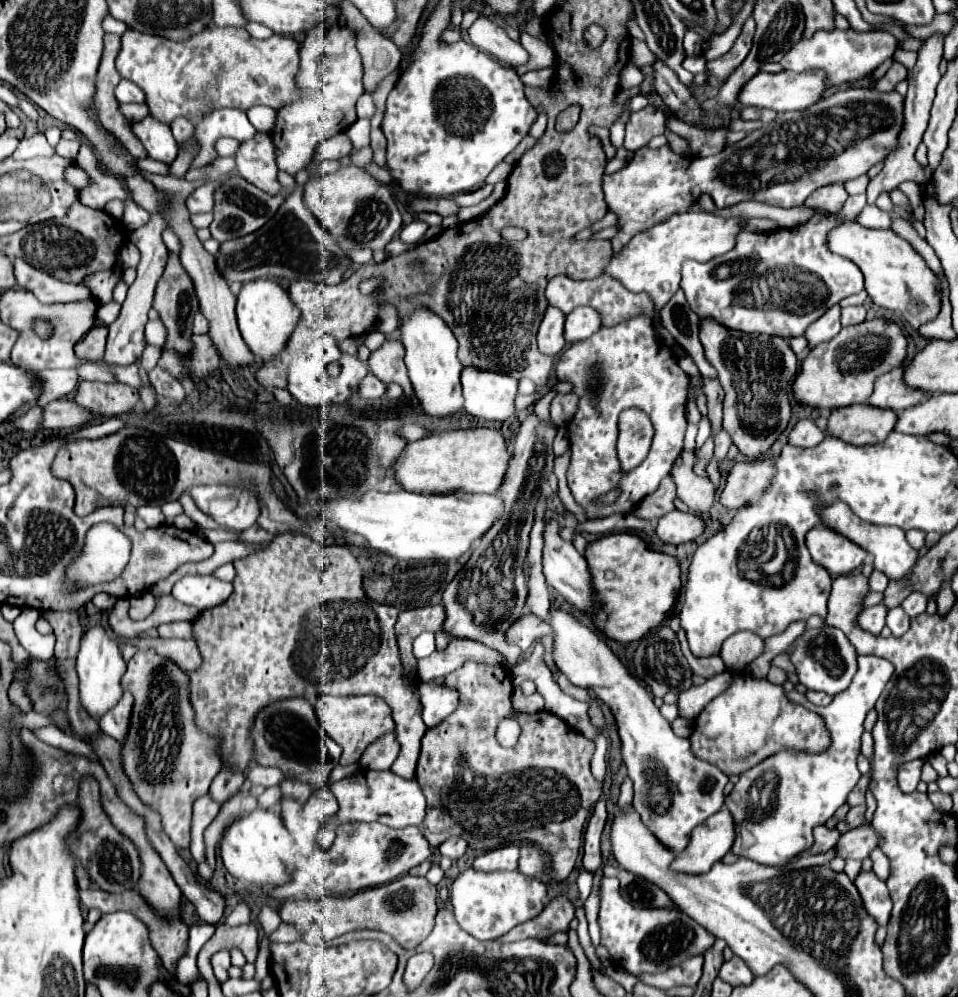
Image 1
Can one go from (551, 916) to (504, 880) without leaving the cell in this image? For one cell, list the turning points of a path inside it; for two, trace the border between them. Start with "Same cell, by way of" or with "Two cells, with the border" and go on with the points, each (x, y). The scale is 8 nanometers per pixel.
Two cells, with the border (500, 939), (506, 936), (515, 926), (538, 916), (543, 911), (543, 908), (545, 908), (547, 898), (549, 897)

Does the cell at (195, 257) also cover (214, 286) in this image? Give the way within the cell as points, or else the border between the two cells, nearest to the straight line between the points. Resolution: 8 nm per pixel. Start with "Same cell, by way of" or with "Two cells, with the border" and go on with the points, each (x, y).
Same cell, by way of (203, 285)

